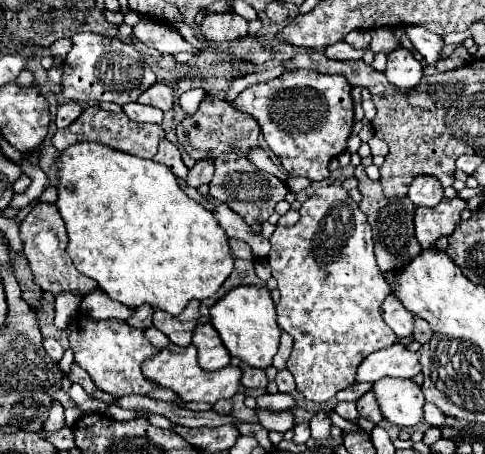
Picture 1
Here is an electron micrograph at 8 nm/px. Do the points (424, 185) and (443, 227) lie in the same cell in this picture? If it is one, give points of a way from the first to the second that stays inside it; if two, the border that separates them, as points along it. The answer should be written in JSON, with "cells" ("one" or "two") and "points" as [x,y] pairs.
{"cells":"two","points":[[416,207],[423,206],[433,208],[435,207],[435,205],[438,205],[444,198]]}

